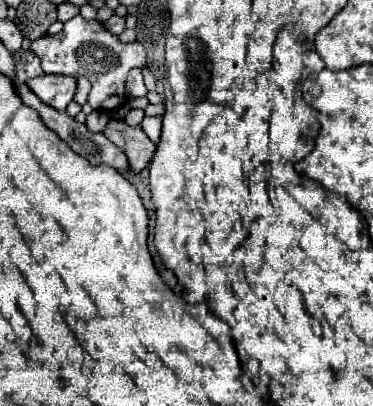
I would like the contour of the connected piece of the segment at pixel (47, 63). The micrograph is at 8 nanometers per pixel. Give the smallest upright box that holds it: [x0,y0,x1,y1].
[31,16,145,112]

